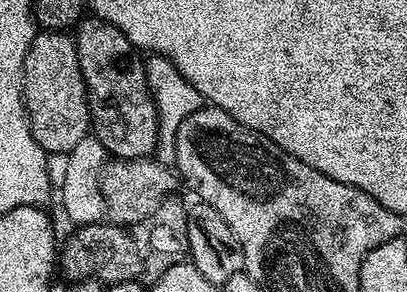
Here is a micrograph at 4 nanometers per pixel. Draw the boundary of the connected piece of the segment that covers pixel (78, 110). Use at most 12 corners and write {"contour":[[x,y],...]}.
{"contour":[[39,30],[22,62],[32,137],[65,156],[91,134],[73,38]]}

